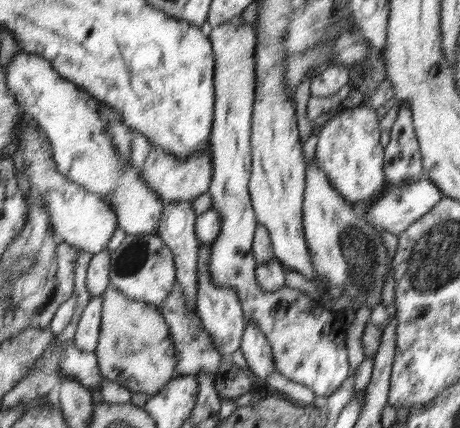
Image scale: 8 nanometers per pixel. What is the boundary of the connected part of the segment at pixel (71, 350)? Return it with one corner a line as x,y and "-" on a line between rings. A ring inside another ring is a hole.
68,343
61,354
59,372
62,379
64,376
73,376
89,390
98,386
102,388
102,372
95,352
81,351
74,343

